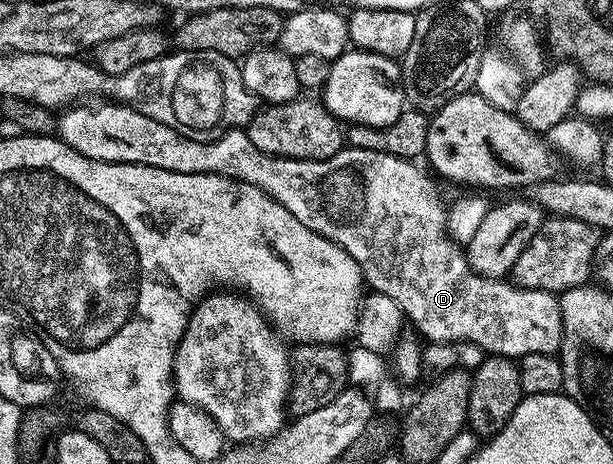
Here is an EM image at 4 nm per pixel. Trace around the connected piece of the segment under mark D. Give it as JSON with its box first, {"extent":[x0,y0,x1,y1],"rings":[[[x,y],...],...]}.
{"extent":[65,103,564,359],"rings":[[[105,103],[91,113],[77,115],[73,107],[73,137],[65,140],[75,151],[96,161],[114,161],[120,165],[150,165],[172,173],[214,173],[257,187],[275,199],[303,227],[333,241],[347,251],[350,262],[361,270],[364,284],[372,292],[395,299],[404,316],[430,342],[466,341],[477,344],[486,354],[495,357],[520,359],[540,353],[556,354],[564,333],[561,303],[554,294],[538,289],[520,289],[505,279],[483,277],[475,272],[466,254],[445,232],[446,206],[441,206],[429,190],[429,181],[416,169],[412,160],[380,153],[374,149],[343,147],[335,155],[322,161],[296,161],[290,157],[272,157],[261,153],[251,143],[245,129],[231,129],[214,141],[187,139],[170,125],[147,119],[139,111],[125,105]]]}

